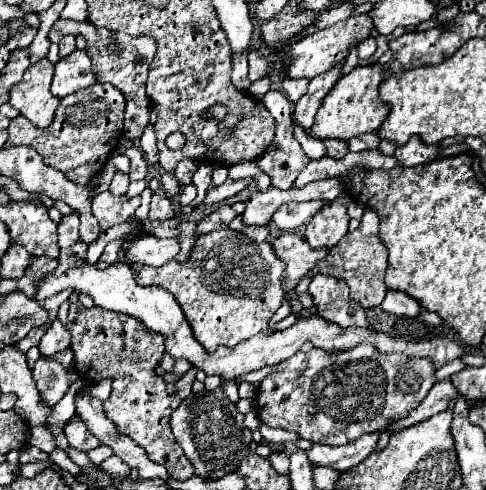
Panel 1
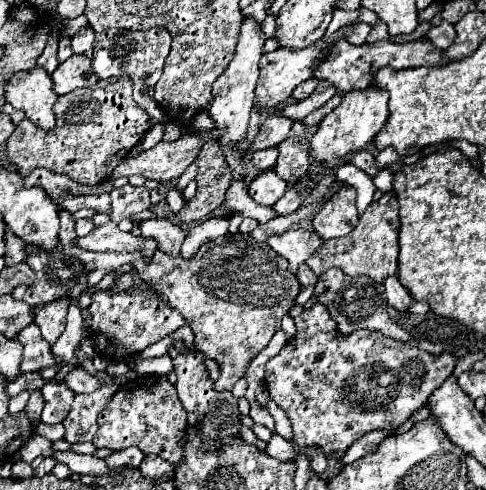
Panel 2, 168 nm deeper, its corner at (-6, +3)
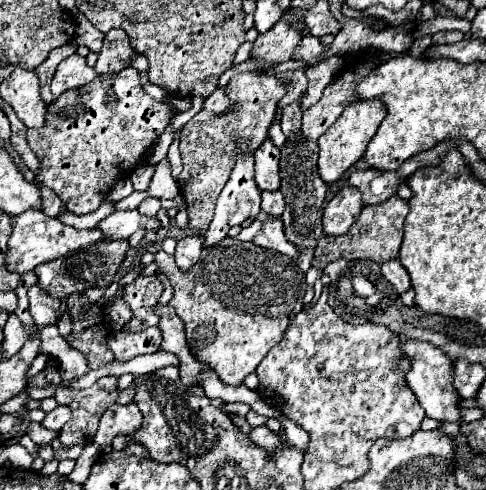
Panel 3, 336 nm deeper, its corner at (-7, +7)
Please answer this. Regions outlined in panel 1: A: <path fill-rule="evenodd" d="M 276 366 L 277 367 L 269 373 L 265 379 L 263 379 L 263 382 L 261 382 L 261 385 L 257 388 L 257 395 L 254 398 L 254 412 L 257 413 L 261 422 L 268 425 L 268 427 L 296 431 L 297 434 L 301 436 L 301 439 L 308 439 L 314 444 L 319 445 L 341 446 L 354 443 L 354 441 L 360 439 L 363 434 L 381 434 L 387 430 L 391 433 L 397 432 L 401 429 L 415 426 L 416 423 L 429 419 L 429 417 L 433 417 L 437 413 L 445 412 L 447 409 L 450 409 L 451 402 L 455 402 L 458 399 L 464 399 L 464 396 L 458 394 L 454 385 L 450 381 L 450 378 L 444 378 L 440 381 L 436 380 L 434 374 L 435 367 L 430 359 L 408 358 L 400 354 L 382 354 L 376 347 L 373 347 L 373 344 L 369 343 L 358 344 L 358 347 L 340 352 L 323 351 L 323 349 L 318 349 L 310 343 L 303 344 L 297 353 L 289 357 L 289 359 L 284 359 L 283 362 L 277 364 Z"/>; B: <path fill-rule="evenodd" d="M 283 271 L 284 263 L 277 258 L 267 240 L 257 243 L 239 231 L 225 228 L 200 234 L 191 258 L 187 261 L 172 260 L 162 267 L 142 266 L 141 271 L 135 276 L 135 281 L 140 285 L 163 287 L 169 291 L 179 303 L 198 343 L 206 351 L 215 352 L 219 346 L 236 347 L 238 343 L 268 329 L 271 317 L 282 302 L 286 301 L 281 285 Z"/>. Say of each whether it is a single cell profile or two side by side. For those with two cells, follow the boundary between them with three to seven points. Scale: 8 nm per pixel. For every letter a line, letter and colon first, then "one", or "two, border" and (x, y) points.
A: two, border (436, 380), (426, 395), (407, 414), (395, 420), (388, 427), (389, 429)
B: one

